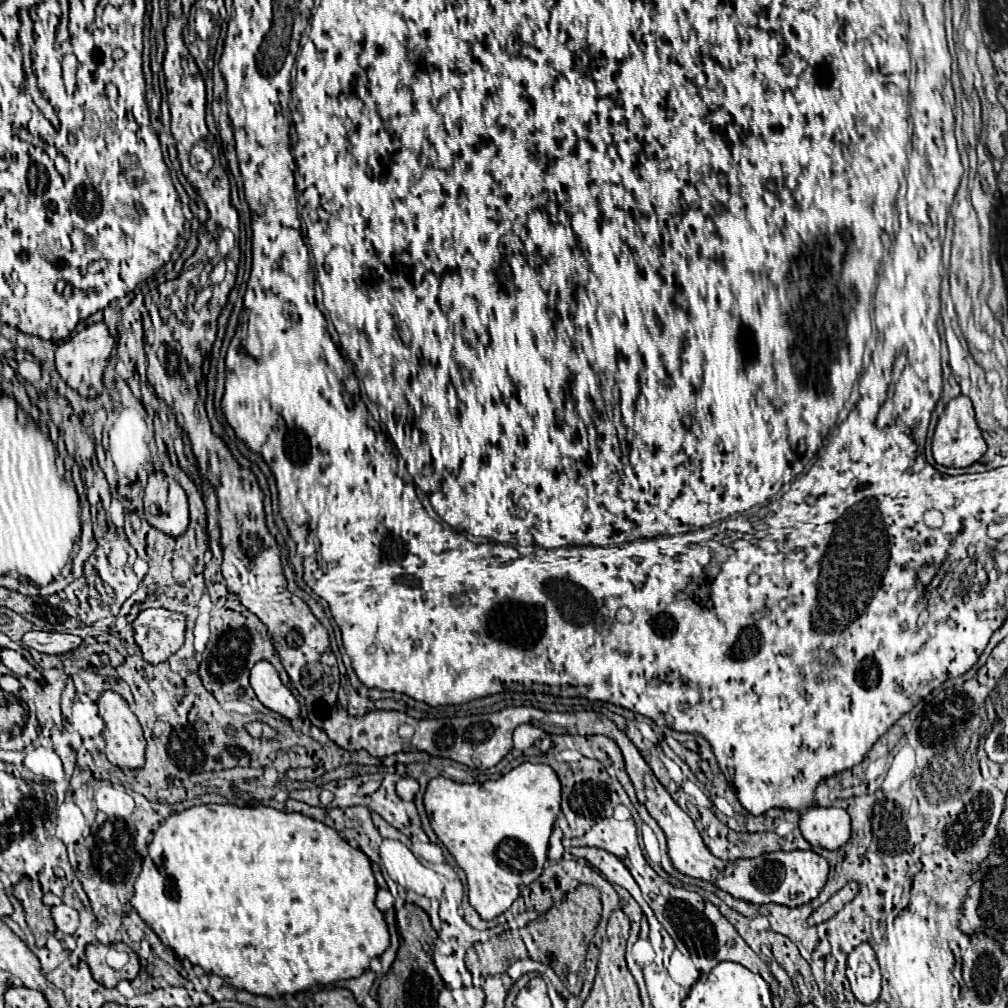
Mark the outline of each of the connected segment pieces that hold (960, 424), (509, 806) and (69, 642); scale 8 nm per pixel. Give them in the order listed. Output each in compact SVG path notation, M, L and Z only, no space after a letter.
M958 396L958 398L950 400L946 404L944 414L938 420L938 426L936 426L936 432L934 432L934 438L932 438L932 454L934 454L934 460L938 464L942 464L942 466L966 468L966 466L978 462L982 458L984 450L986 450L986 442L984 442L982 432L980 432L980 428L976 424L974 408L972 408L970 398Z
M530 762L520 764L502 778L484 784L462 784L444 776L436 776L428 782L424 792L424 806L438 840L448 848L456 864L466 872L470 906L480 914L482 920L492 920L504 914L520 896L520 890L526 884L534 882L544 870L548 838L560 810L560 780L548 764Z
M32 630L26 632L22 642L28 648L34 648L44 654L64 654L82 644L80 636L68 634L68 632L42 632L42 630Z

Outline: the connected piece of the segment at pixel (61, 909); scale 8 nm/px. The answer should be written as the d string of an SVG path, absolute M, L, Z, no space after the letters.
M60 904L52 908L52 918L56 922L56 928L62 930L64 934L74 934L74 930L78 928L78 914L74 908Z

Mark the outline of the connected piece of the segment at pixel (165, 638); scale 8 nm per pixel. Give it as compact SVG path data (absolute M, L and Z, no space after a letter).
M150 608L138 614L136 632L146 632L146 650L154 650L154 664L164 662L184 642L184 614L164 608Z

